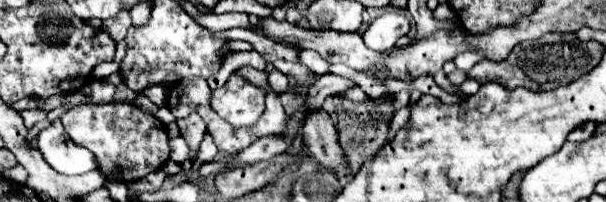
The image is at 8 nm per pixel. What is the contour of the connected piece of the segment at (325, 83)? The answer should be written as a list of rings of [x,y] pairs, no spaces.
[[[324,74],[324,76],[320,76],[312,84],[312,88],[310,88],[310,100],[306,100],[306,106],[318,106],[318,108],[322,108],[326,96],[340,94],[342,90],[352,88],[352,86],[356,86],[356,84],[350,78],[342,78],[342,76],[336,76],[336,74]]]

